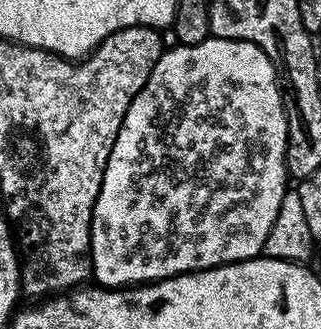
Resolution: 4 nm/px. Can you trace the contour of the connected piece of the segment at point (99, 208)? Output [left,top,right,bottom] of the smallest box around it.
[90,37,288,287]

